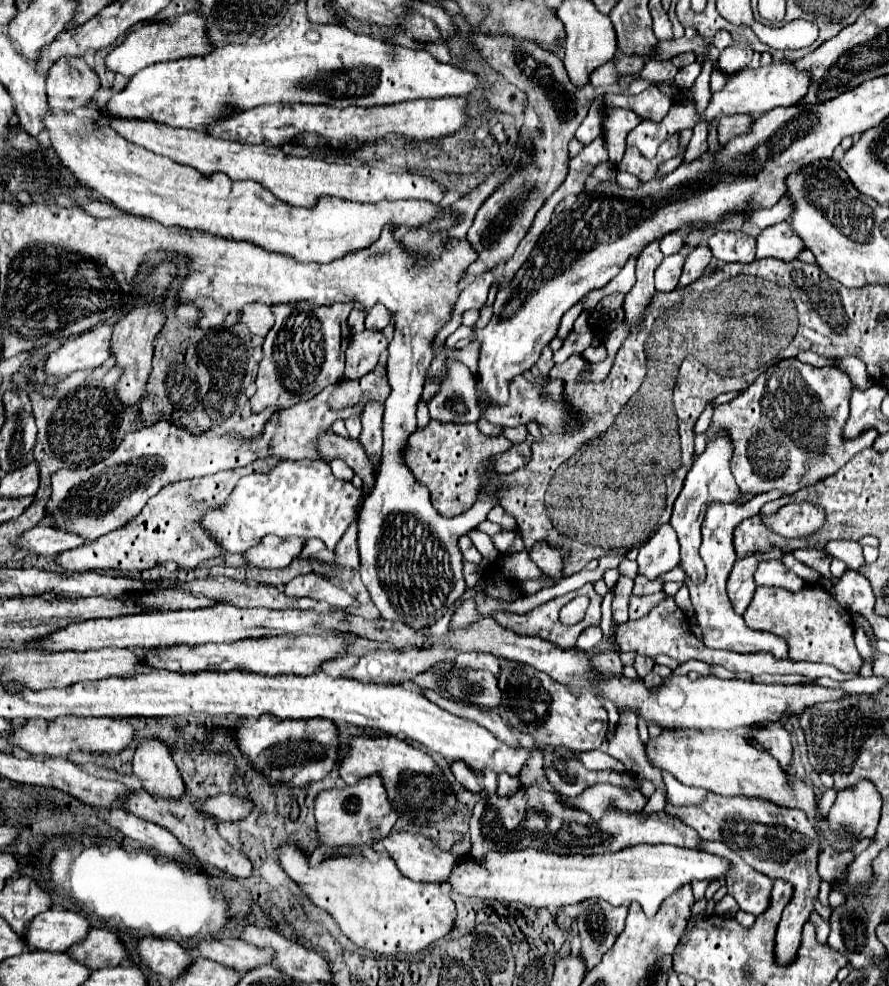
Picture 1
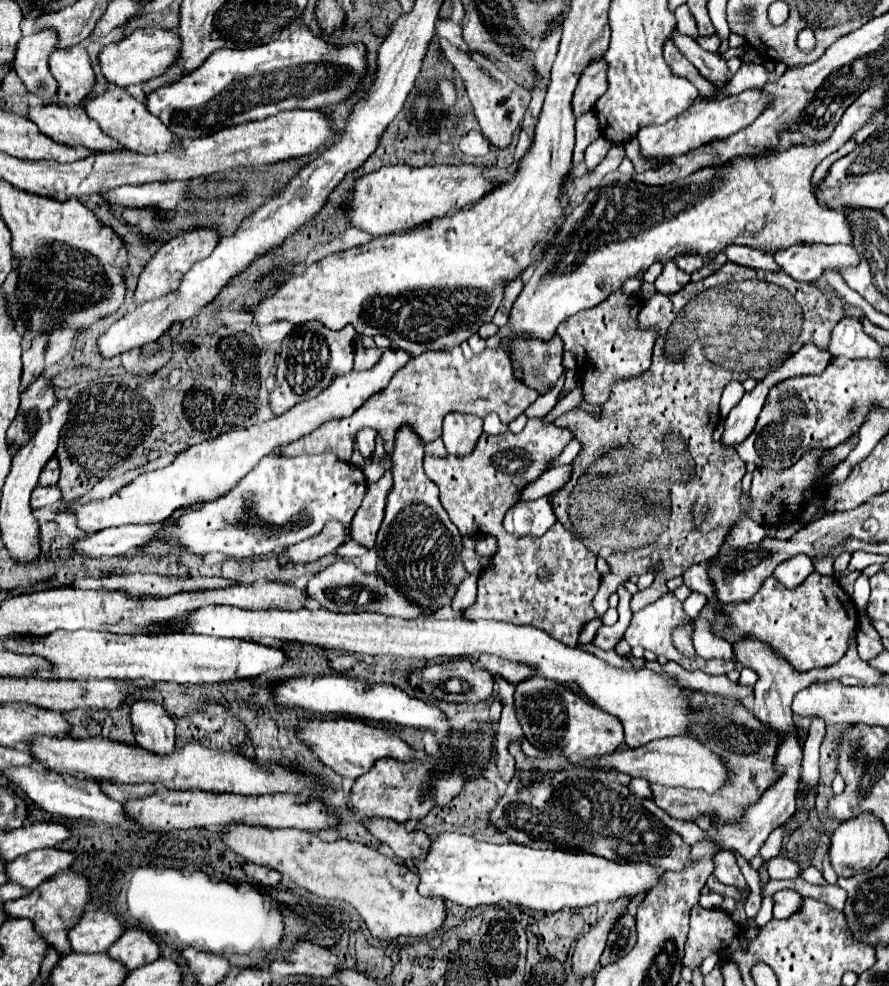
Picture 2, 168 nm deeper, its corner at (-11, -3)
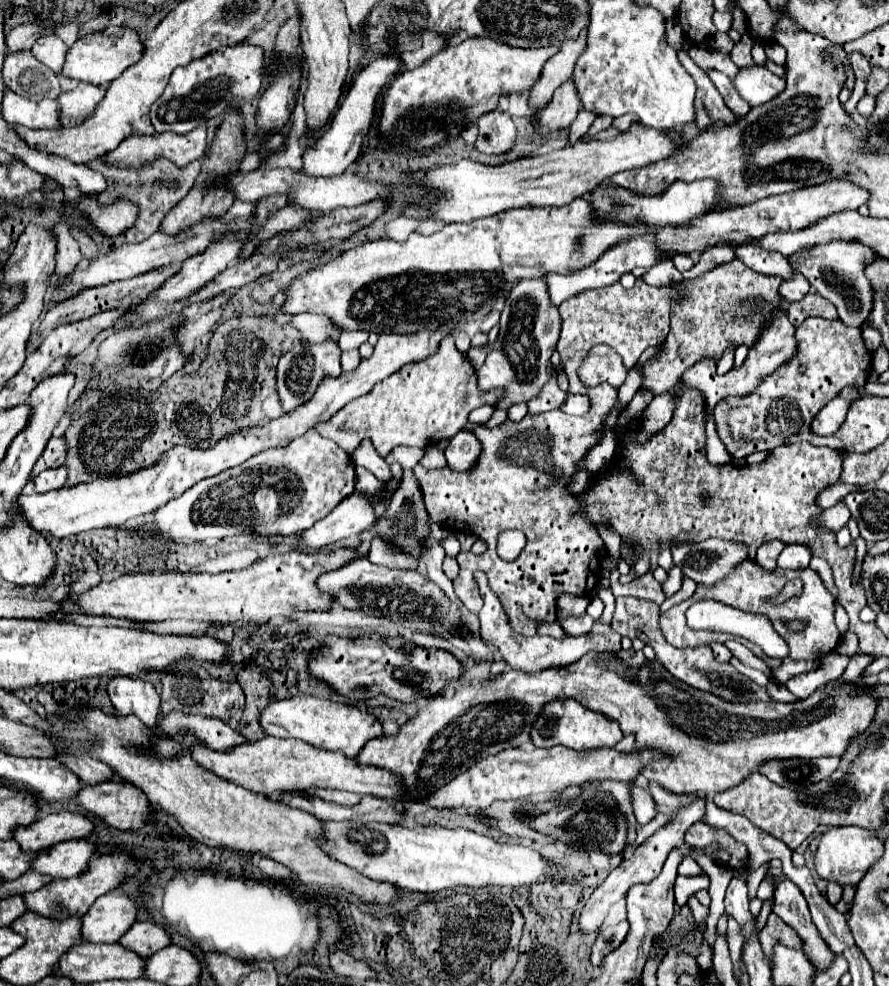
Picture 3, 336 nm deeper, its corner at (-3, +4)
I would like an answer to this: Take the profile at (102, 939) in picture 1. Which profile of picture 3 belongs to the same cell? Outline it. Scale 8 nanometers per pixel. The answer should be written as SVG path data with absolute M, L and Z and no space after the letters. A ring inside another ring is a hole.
M145 921L145 923L135 923L121 939L119 943L127 949L133 949L139 957L147 959L159 949L167 947L171 943L171 937L165 927Z

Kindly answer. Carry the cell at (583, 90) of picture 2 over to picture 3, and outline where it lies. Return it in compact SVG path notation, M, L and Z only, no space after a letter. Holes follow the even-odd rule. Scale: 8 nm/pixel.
M567 81L553 93L551 101L535 115L537 127L545 127L551 133L567 129L577 117L579 107L581 107L579 93L573 81Z

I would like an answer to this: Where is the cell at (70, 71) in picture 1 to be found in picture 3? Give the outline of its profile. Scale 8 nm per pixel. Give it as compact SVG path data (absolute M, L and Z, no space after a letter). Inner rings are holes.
M55 33L51 35L41 35L33 47L31 53L37 61L41 61L43 65L47 65L49 69L53 69L57 75L61 73L61 67L65 63L65 53L67 53L67 45L61 41L61 37L57 37Z

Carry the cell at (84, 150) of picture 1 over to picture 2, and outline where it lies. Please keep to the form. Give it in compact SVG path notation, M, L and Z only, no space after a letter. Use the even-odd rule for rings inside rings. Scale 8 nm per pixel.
M35 106L29 108L29 118L39 130L59 144L85 146L97 152L121 152L123 144L105 136L95 120L89 120L83 106Z

